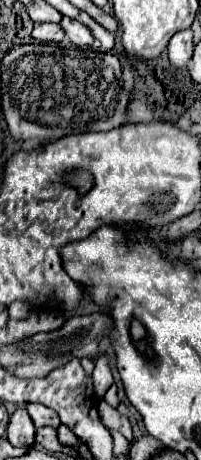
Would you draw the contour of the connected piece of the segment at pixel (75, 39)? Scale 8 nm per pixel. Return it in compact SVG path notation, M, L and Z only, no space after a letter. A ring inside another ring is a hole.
M64 16L62 22L60 22L60 26L64 28L64 32L70 38L70 42L76 44L76 46L80 46L80 48L90 46L94 42L94 36L90 34L90 30L82 22L78 22L78 20L72 20L72 18Z

